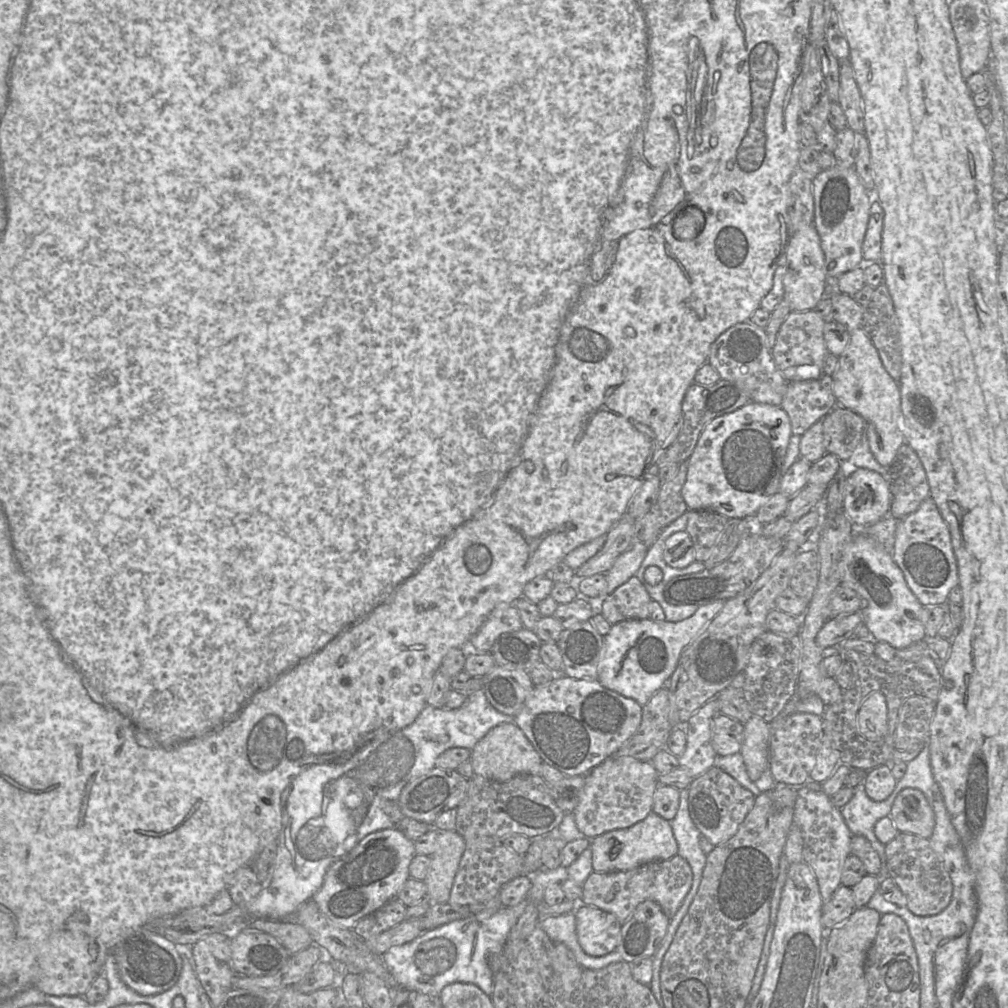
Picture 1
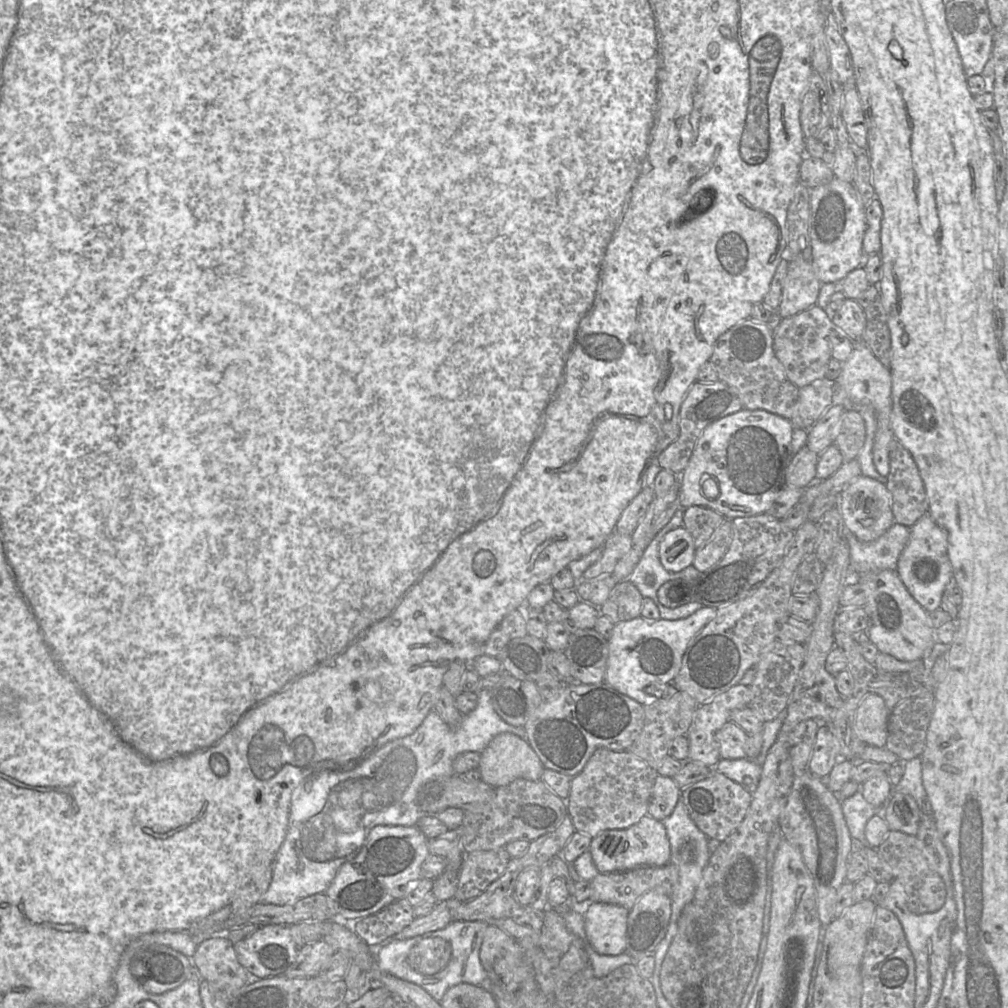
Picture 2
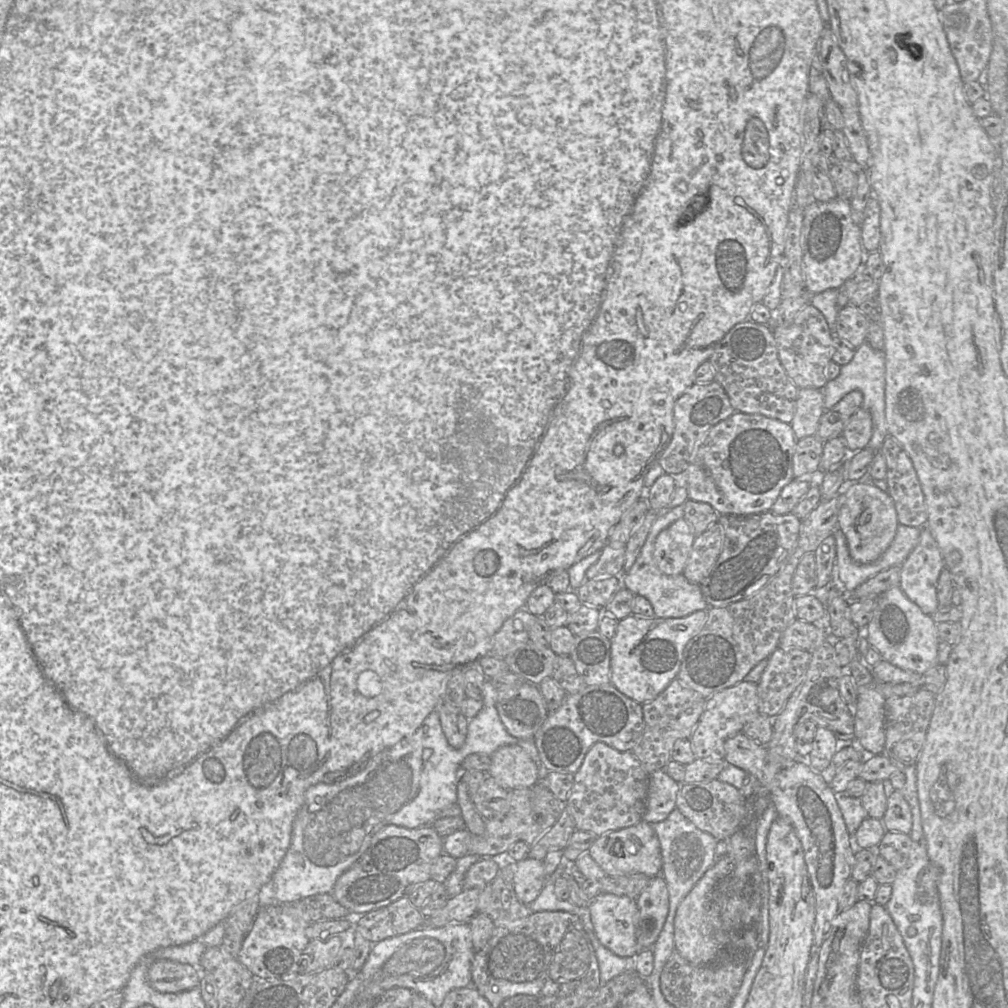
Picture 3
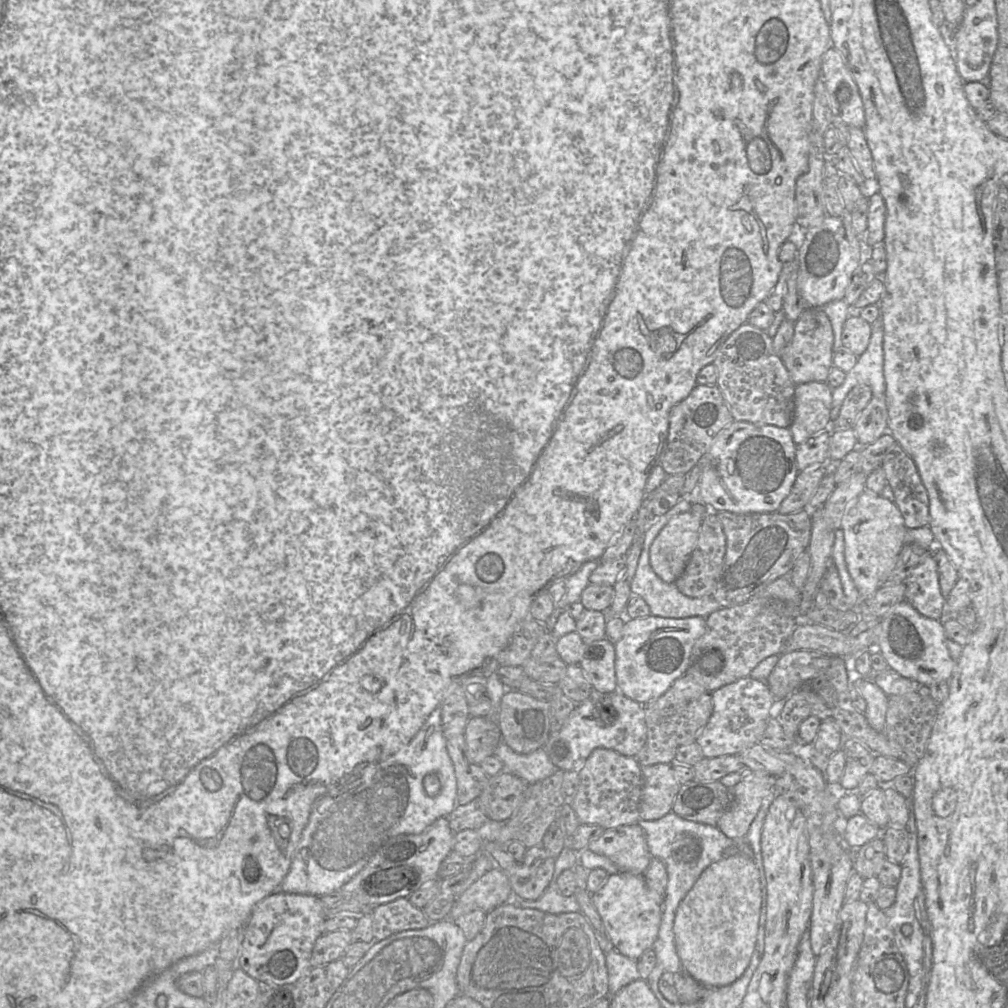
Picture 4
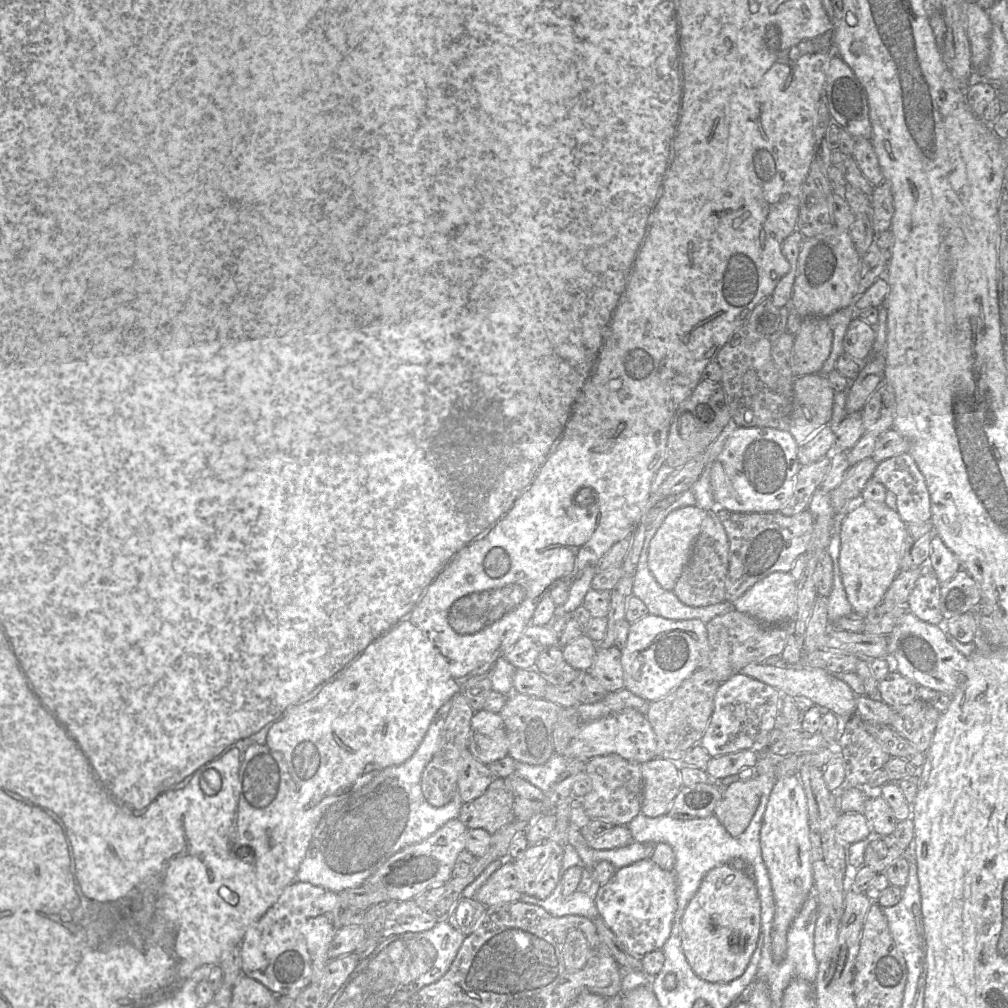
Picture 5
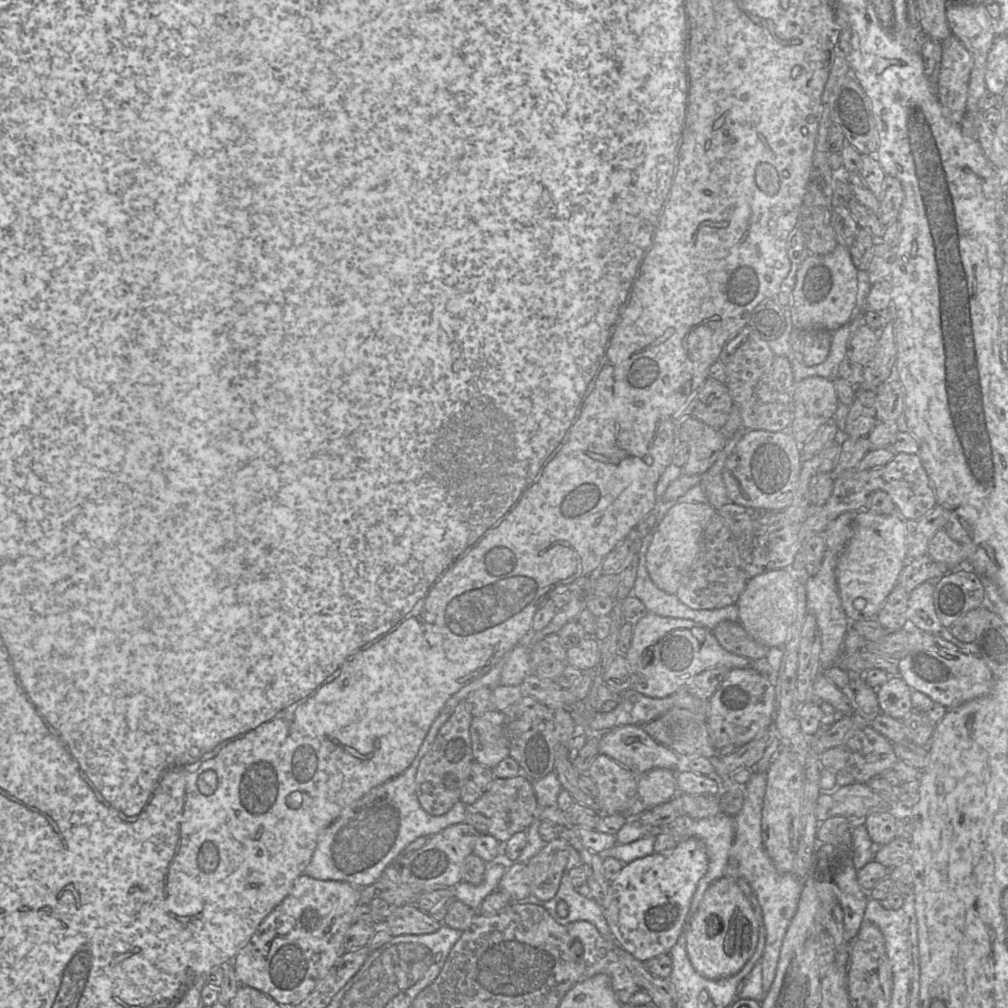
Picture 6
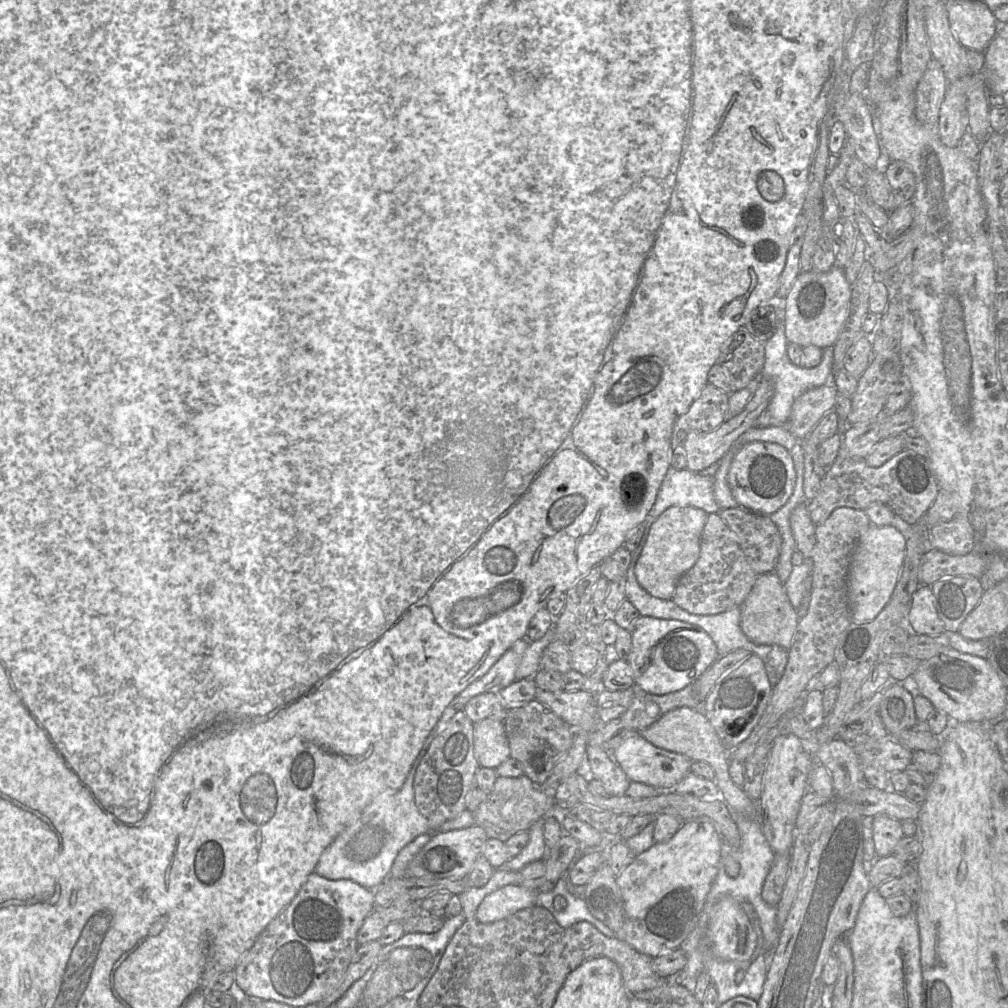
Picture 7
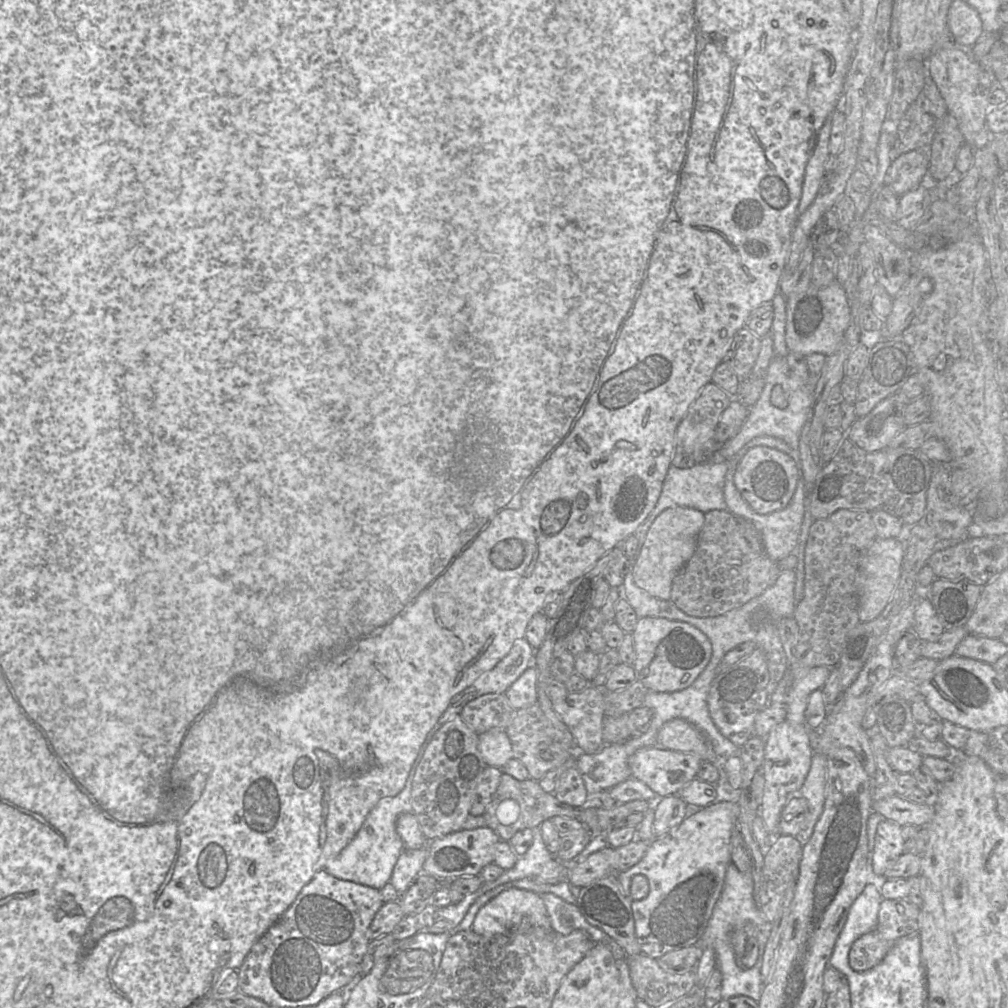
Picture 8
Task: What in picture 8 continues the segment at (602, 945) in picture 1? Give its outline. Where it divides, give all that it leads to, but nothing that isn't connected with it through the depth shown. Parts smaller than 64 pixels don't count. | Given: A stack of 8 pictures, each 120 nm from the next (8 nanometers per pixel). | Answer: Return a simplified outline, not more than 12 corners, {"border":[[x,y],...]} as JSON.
{"border":[[737,803],[691,809],[632,877],[643,954],[698,943],[732,862]]}

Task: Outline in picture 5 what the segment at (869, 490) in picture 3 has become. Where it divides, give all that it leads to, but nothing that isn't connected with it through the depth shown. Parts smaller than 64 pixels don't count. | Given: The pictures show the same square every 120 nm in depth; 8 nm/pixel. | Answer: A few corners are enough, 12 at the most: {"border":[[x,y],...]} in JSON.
{"border":[[864,501],[839,527],[839,567],[866,616],[900,571],[906,524]]}

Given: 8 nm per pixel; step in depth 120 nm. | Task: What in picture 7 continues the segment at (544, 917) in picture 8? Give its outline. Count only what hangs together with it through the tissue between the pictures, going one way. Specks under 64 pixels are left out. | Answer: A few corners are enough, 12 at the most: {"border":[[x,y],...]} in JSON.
{"border":[[506,885],[484,897],[475,917],[492,923],[536,905],[538,891]]}

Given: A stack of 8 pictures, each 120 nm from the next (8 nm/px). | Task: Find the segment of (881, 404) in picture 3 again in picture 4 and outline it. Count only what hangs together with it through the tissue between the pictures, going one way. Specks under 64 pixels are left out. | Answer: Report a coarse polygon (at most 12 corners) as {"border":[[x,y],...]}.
{"border":[[883,320],[871,324],[867,349],[832,390],[831,421],[857,385],[885,397]]}

